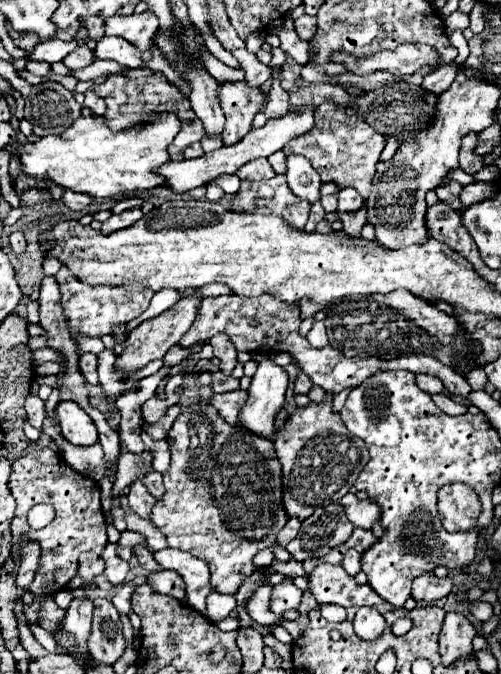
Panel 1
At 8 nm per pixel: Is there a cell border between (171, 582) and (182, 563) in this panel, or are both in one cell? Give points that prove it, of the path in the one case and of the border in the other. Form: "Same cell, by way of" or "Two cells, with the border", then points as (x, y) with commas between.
Two cells, with the border (161, 569), (168, 569), (174, 572), (178, 572), (178, 574), (182, 576), (182, 578), (184, 579), (187, 594), (187, 598), (185, 599), (185, 601)

